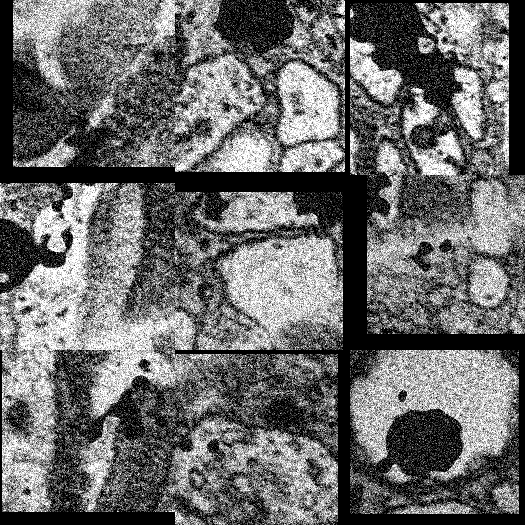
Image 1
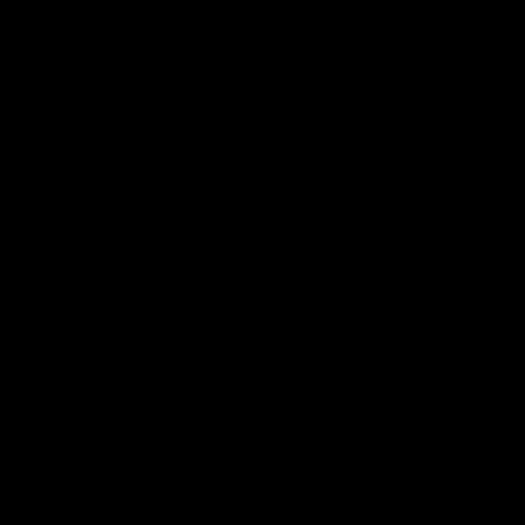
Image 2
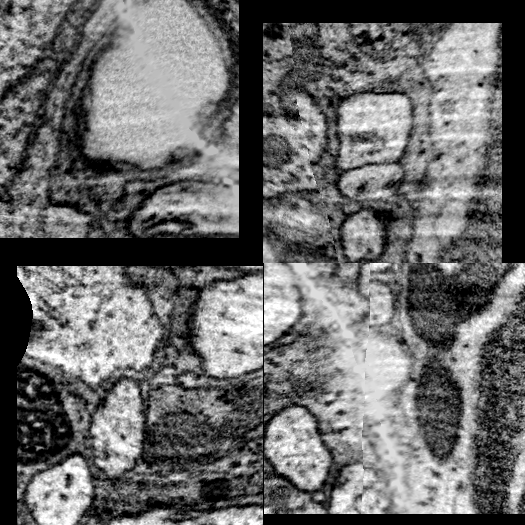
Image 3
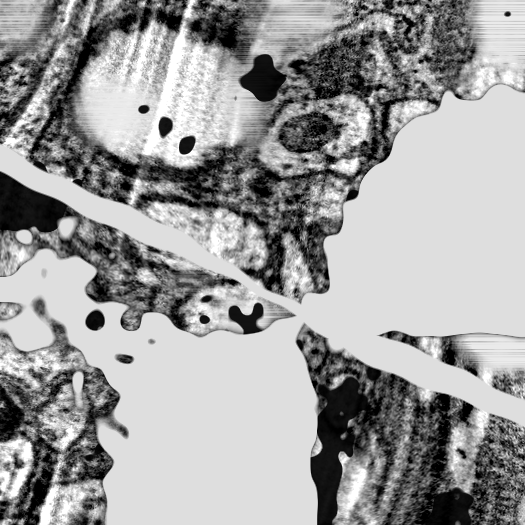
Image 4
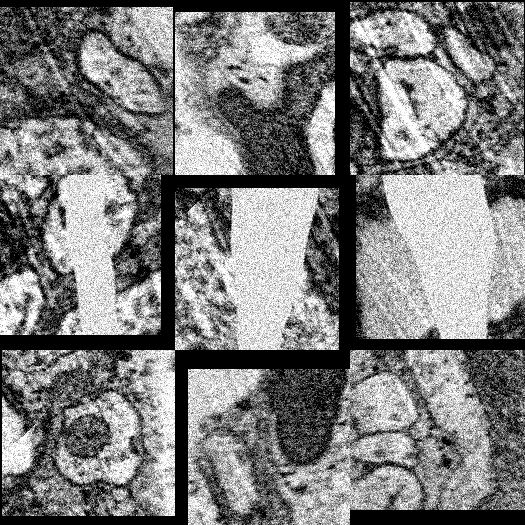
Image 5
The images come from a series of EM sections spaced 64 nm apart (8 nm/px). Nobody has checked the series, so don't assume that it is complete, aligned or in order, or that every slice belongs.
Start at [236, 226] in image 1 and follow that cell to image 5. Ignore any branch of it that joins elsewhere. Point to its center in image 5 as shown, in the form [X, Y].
[387, 34]

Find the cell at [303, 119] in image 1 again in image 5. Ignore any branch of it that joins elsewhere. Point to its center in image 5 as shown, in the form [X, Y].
[383, 402]

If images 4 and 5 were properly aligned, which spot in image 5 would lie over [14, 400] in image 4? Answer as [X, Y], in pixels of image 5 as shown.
[10, 209]

